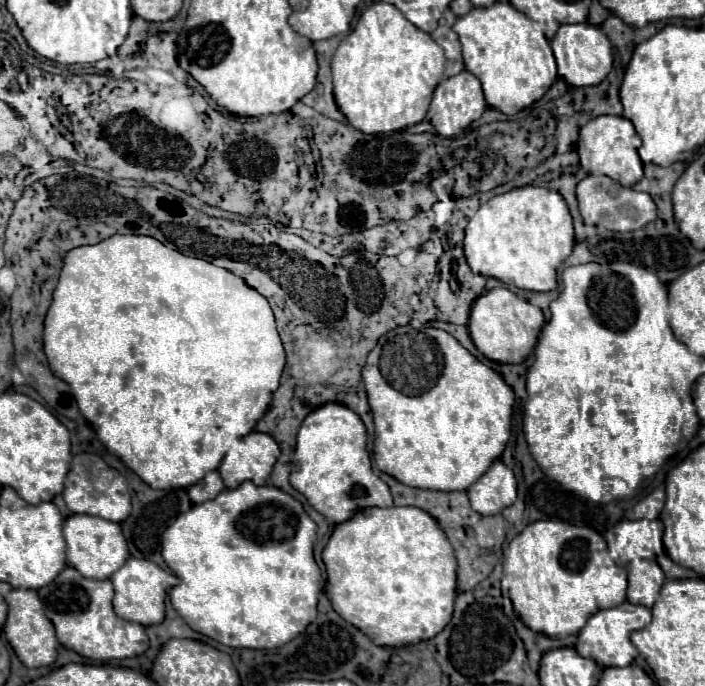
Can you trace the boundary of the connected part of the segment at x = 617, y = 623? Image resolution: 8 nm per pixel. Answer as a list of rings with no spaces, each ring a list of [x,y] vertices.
[[[623,602],[621,606],[599,610],[597,614],[593,614],[589,618],[585,628],[579,632],[575,650],[583,658],[591,658],[593,662],[597,662],[597,666],[601,666],[601,668],[629,666],[637,656],[637,648],[631,644],[629,636],[631,636],[631,632],[645,628],[649,622],[651,622],[651,610],[645,606],[631,604],[631,602]]]

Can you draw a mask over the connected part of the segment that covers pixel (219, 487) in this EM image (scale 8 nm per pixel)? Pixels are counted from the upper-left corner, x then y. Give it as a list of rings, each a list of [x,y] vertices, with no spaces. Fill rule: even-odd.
[[[213,470],[213,472],[209,472],[201,482],[197,482],[197,484],[193,484],[187,492],[189,492],[189,498],[191,498],[191,502],[195,502],[195,504],[201,504],[201,502],[207,502],[207,500],[213,500],[217,494],[221,494],[225,490],[225,486],[223,486],[223,480],[221,480],[221,476],[219,476],[219,472],[217,470]]]

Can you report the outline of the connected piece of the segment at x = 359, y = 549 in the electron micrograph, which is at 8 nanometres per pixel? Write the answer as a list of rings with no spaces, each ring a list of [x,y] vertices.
[[[415,506],[369,508],[337,524],[325,550],[325,592],[333,610],[377,646],[409,646],[435,638],[451,620],[457,560],[437,520]]]

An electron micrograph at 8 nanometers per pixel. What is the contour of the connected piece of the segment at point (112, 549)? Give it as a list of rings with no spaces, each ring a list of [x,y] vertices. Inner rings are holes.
[[[71,514],[65,520],[63,534],[67,542],[67,564],[79,570],[85,578],[107,580],[129,558],[125,536],[121,532],[121,526],[115,522],[109,522],[97,516],[87,516],[87,514]]]

